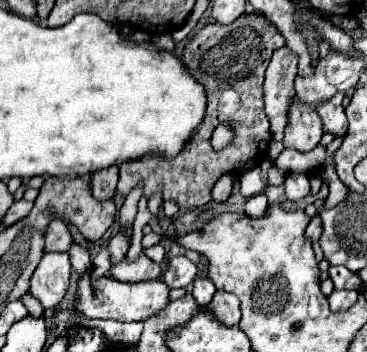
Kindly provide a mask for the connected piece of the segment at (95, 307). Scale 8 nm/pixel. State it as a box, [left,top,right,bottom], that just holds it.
[78,275,170,321]

